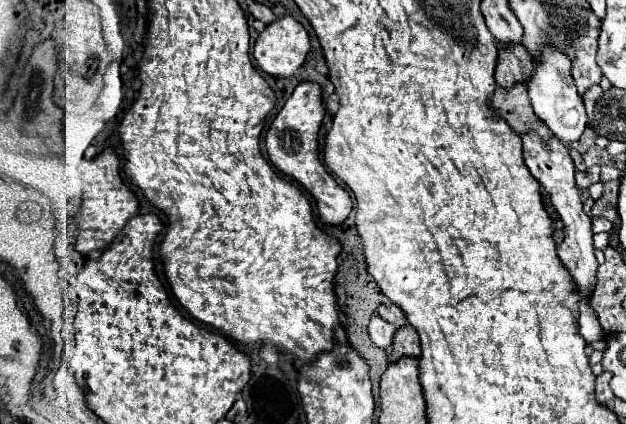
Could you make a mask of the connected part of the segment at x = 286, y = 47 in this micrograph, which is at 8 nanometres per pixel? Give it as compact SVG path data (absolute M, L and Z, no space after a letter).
M291 16L265 26L253 46L253 58L273 78L287 78L297 72L309 54L309 34Z

